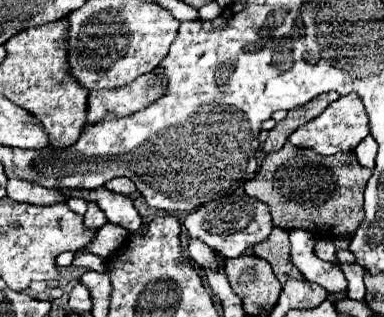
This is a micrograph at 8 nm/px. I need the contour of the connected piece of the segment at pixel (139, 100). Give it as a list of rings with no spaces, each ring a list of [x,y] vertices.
[[[155,67],[153,71],[143,73],[141,77],[137,77],[127,85],[89,91],[83,131],[91,129],[107,115],[127,117],[149,107],[165,93],[165,85],[167,85],[167,77],[163,75],[163,69]]]

